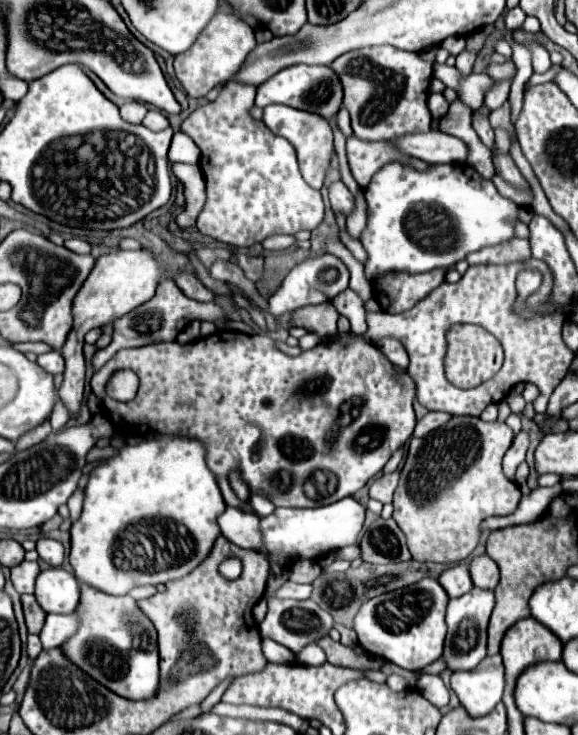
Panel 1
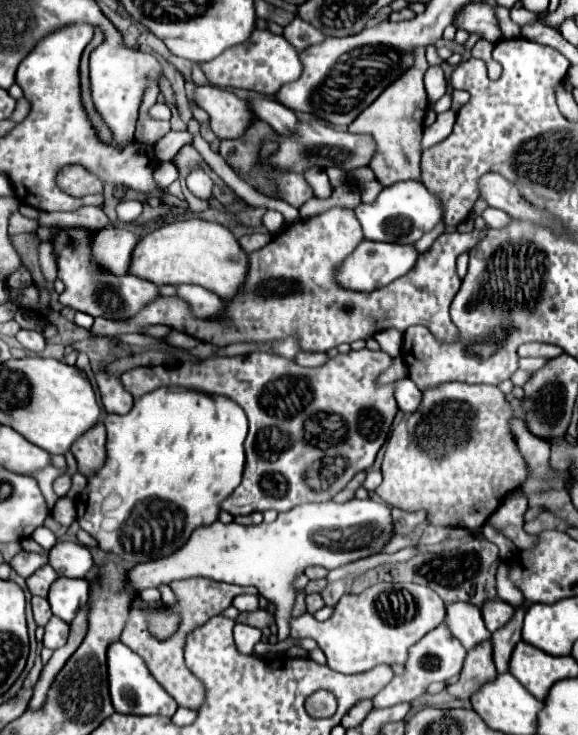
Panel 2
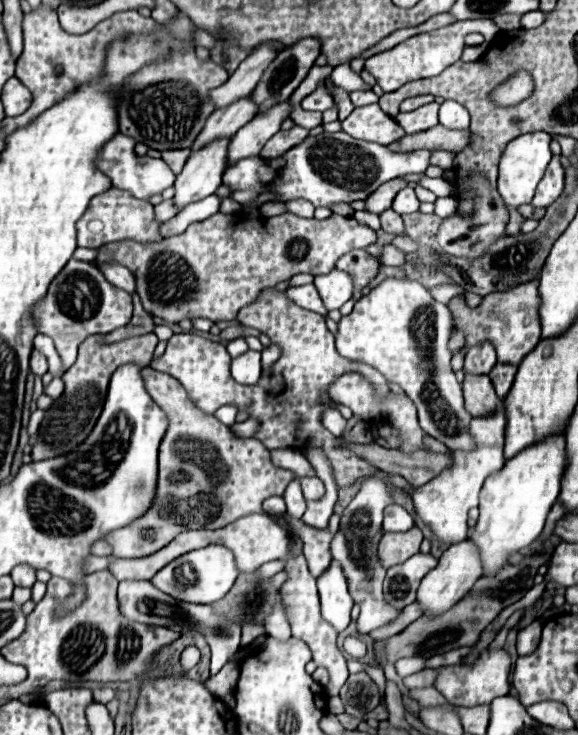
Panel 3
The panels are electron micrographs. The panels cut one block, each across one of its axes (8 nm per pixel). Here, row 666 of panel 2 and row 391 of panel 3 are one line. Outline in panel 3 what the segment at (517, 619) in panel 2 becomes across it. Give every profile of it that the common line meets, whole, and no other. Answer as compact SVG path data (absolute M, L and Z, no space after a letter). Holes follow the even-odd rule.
M496 364L492 370L490 370L490 378L492 378L492 384L496 388L496 394L498 398L504 398L510 390L510 386L514 384L514 376L516 376L516 370L518 366L514 364Z

